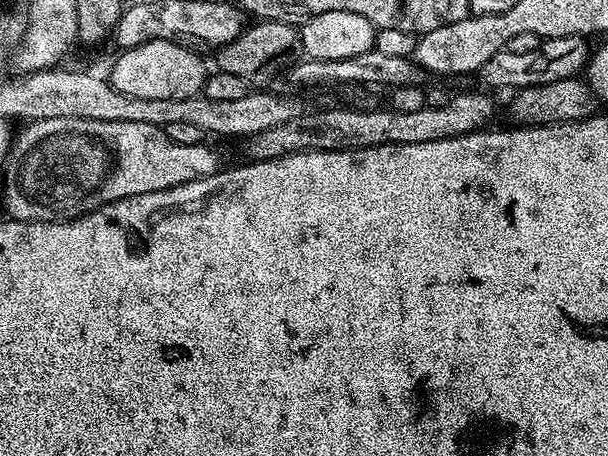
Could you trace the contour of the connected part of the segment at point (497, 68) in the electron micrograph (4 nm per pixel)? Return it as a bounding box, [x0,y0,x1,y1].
[477,36,592,92]

